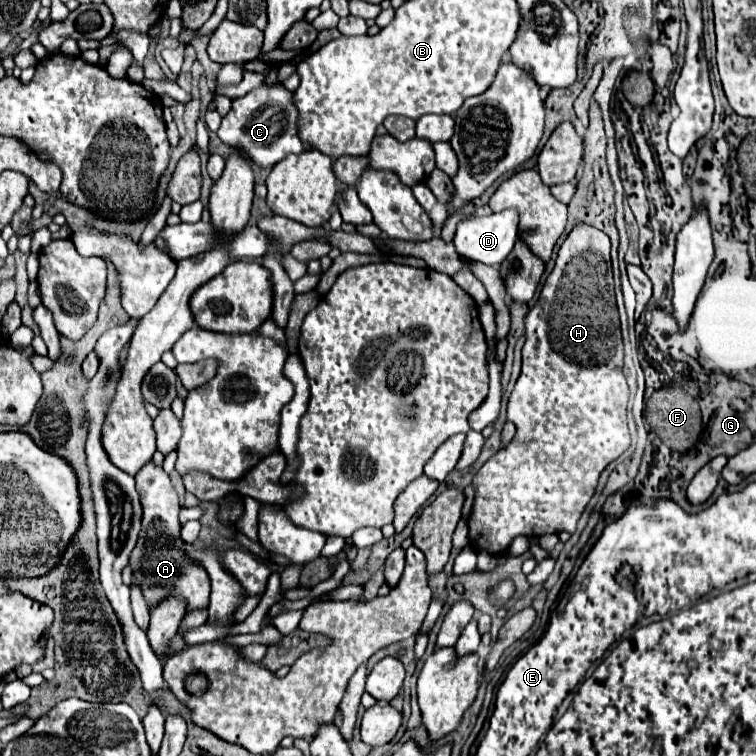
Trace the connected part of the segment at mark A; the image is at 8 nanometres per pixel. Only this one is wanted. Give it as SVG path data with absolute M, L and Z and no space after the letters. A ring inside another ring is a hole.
M148 461L144 469L140 469L136 475L136 489L140 493L140 501L144 507L144 519L138 545L134 547L130 557L130 567L134 571L132 581L142 589L150 609L170 595L182 595L188 601L188 611L208 607L210 577L200 565L190 561L182 551L184 541L180 539L180 523L178 523L180 503L176 489L170 483L170 477L164 473L160 465Z

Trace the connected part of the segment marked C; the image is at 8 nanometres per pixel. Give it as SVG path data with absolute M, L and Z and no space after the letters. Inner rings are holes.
M264 85L232 101L232 109L222 119L218 137L230 147L240 145L256 165L272 167L290 153L302 153L310 149L306 143L300 141L296 121L298 121L298 111L292 105L292 93L284 89L284 85L274 85L274 87Z

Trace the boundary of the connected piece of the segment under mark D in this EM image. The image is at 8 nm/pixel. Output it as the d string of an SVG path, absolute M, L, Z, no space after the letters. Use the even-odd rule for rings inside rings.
M506 209L502 213L492 213L488 217L470 217L458 223L454 245L456 251L472 261L498 267L514 249L514 243L518 241L518 211Z

